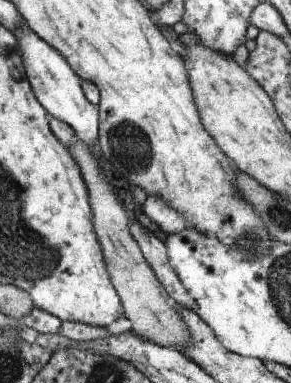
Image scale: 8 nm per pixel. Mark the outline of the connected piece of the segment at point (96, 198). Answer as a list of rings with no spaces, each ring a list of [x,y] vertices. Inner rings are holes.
[[[77,136],[76,140],[67,147],[81,166],[85,181],[88,182],[94,212],[94,228],[104,250],[110,278],[119,292],[124,307],[124,317],[131,322],[131,332],[162,347],[177,349],[180,352],[187,349],[192,345],[192,334],[188,324],[184,321],[177,304],[171,299],[171,295],[164,289],[163,284],[159,282],[153,269],[143,257],[140,243],[131,236],[132,232],[129,232],[129,220],[125,216],[125,210],[117,204],[109,188],[110,184],[103,180],[104,176],[102,172],[99,172],[95,156],[91,156],[89,152],[91,148],[87,148],[87,145]]]

